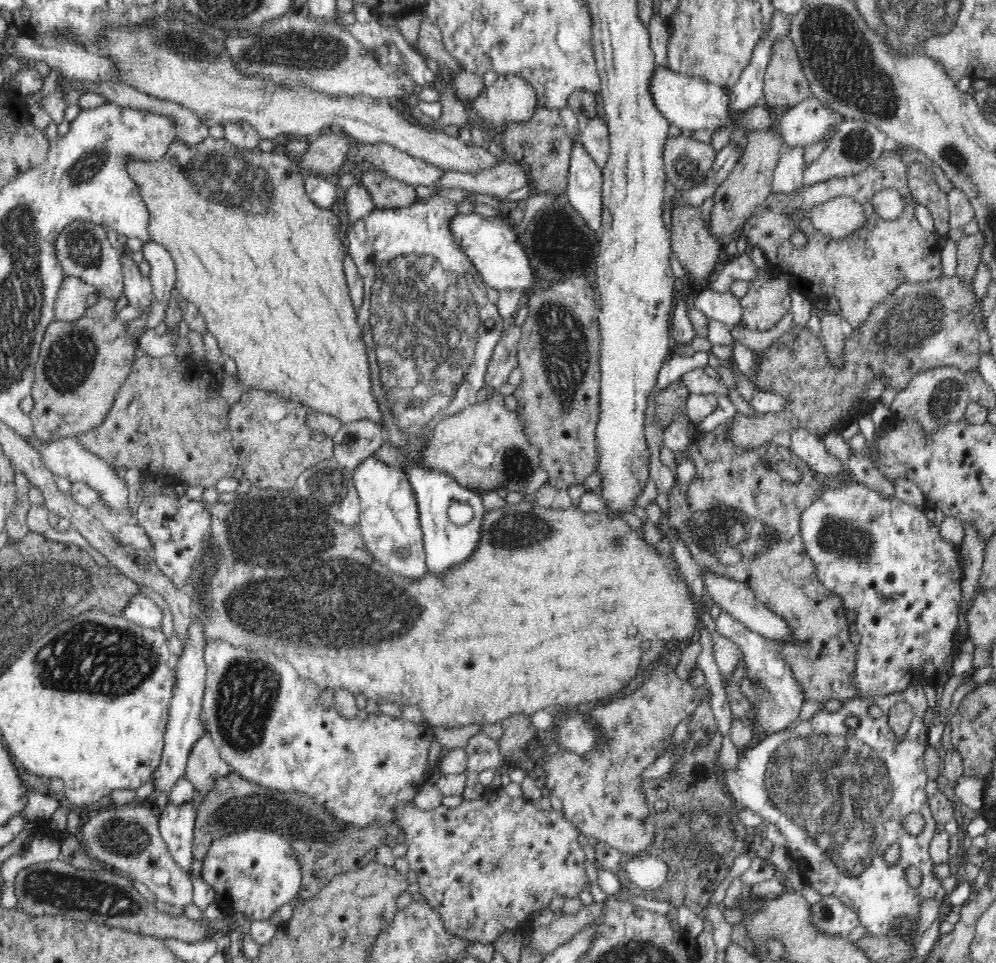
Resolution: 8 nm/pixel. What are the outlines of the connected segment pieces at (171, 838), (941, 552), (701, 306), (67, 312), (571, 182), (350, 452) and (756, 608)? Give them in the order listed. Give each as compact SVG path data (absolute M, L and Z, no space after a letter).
M192 800L186 804L172 804L168 802L166 808L159 812L159 832L161 838L165 841L172 859L176 862L177 867L184 869L184 872L192 874L193 863L193 843L194 843L194 824L196 812L192 806Z
M796 428L791 433L791 451L796 453L798 458L804 460L804 463L812 469L812 473L816 473L816 477L822 477L826 479L836 479L829 485L819 484L817 482L817 492L814 493L812 504L809 504L801 513L799 518L799 530L803 540L806 554L813 562L814 574L817 580L822 583L834 596L834 598L841 599L841 605L846 612L851 616L857 626L856 632L860 634L860 642L856 646L856 688L859 689L860 695L857 698L868 698L877 696L886 696L890 693L902 692L912 684L918 682L922 677L922 670L924 670L924 664L930 662L935 666L938 673L942 673L945 670L946 661L948 655L953 651L955 645L955 636L957 635L960 605L963 597L963 590L961 587L962 582L962 563L960 563L960 553L958 553L958 545L952 543L952 541L945 541L943 535L940 532L938 526L932 526L932 522L928 520L926 512L922 512L920 508L908 504L908 502L902 502L898 498L884 498L882 494L878 494L876 490L870 490L868 486L860 484L860 482L848 482L846 484L846 472L848 468L842 463L842 459L835 457L832 453L828 452L826 445L822 437L819 434L813 434L808 432L807 429Z
M707 287L693 299L693 305L708 318L723 322L730 329L741 322L741 302L731 291L718 292Z
M64 277L54 303L54 318L58 321L78 320L88 308L88 296L96 292L95 286L78 277Z
M581 142L571 148L569 163L568 186L564 196L599 238L603 211L603 169L588 155Z
M371 420L344 424L333 436L333 459L352 472L381 447L383 440L381 427Z
M702 569L702 575L704 578L705 593L709 602L717 603L722 607L722 610L729 616L732 616L733 619L744 624L749 631L755 632L765 639L780 643L780 646L787 646L788 643L792 643L793 646L802 646L804 641L798 640L795 633L791 631L787 620L777 616L764 603L759 602L754 596L754 591L746 583L725 578L723 574L704 574L704 569Z

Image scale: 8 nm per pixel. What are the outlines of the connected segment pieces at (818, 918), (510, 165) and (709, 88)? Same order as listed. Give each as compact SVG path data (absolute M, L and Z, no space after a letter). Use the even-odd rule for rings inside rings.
M834 896L823 899L811 906L811 916L819 929L832 935L847 936L860 925L858 913Z
M502 160L489 169L476 171L446 171L430 185L432 193L444 188L461 188L469 192L479 192L493 197L505 198L510 192L529 184L531 174L528 168L518 162Z
M655 64L653 73L649 77L649 92L653 96L657 110L668 122L680 129L687 128L691 131L707 129L716 132L720 127L730 127L734 134L745 128L748 129L748 134L754 129L766 129L773 124L773 119L769 118L769 111L765 110L766 105L750 106L740 116L731 114L728 108L728 94L725 94L723 89L721 85L710 83L703 77L682 75Z

